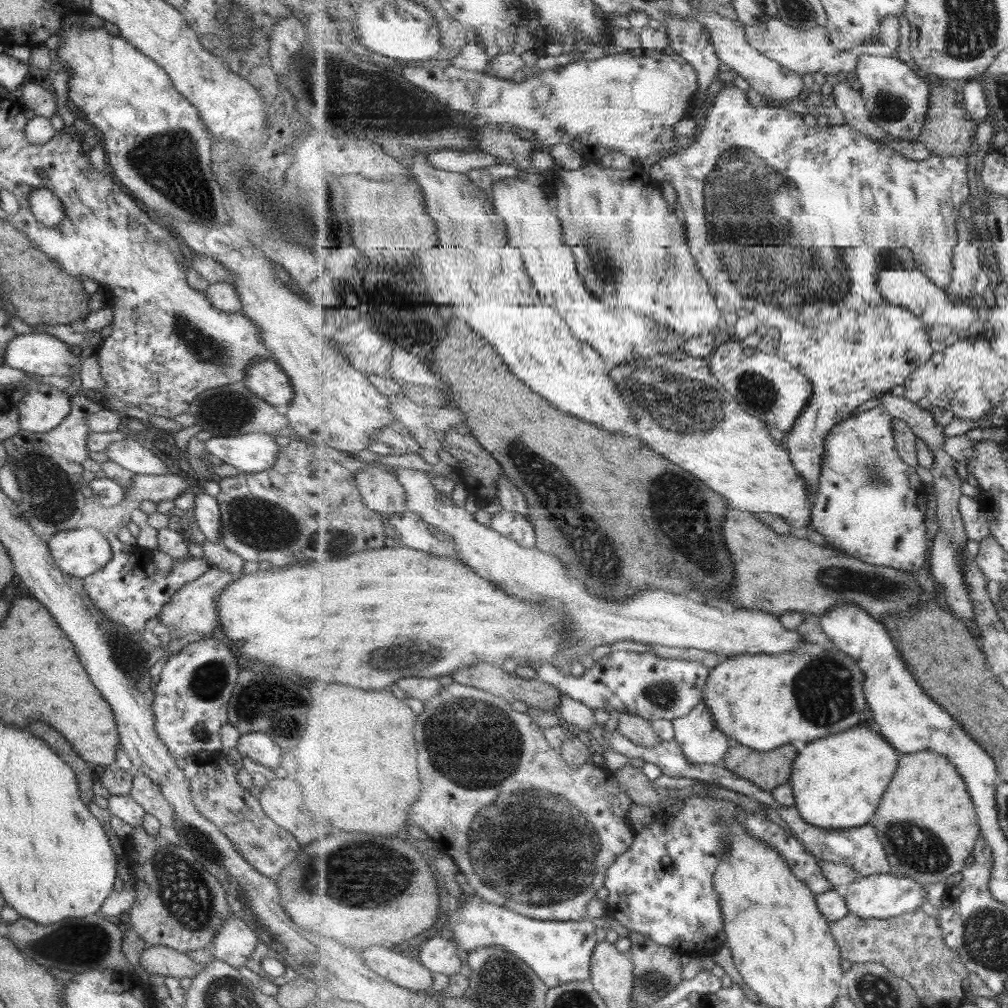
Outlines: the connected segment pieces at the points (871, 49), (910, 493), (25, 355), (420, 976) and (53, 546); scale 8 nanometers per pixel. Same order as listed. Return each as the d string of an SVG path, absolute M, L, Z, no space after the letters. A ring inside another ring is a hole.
M768 16L768 20L764 22L759 21L755 26L746 25L745 27L748 44L753 46L753 49L759 50L765 56L801 75L809 74L813 76L816 72L827 75L836 75L839 72L856 72L857 66L859 66L859 57L863 54L885 57L895 57L897 55L897 50L881 42L879 44L859 45L853 47L853 49L841 51L833 47L829 31L825 25L823 27L815 25L809 28L795 28L785 24L783 19L778 16Z
M877 405L872 409L858 412L856 415L851 415L831 429L831 432L826 436L825 452L822 456L822 476L820 478L818 496L814 500L814 505L812 506L811 527L818 532L818 535L824 537L824 539L820 541L825 541L827 545L832 545L842 550L850 557L857 558L862 562L871 563L875 566L888 566L889 568L896 568L897 570L913 572L921 570L921 568L928 566L929 563L931 541L927 534L926 524L927 511L929 510L929 495L927 492L929 488L926 484L921 482L915 467L907 464L898 453L893 420L894 417L889 415L881 405Z
M17 332L17 335L12 336L7 342L7 348L3 350L3 364L14 368L15 370L23 371L30 376L63 376L79 373L81 354L73 355L70 353L69 346L57 338L46 333L32 332Z
M371 946L369 950L360 950L360 952L366 960L366 963L375 970L377 974L383 975L394 983L398 983L399 986L419 992L432 990L433 974L431 974L431 971L425 967L421 961L415 960L415 956L405 955L399 952L399 950L392 951L386 946Z
M90 527L63 530L46 541L55 566L81 580L110 560L110 547L104 535Z

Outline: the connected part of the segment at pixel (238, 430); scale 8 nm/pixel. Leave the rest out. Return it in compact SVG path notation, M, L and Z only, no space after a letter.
M243 381L224 384L202 390L187 403L187 414L191 414L200 430L212 437L227 437L232 435L261 432L273 437L287 437L288 420L283 414L277 413L270 404L253 394Z

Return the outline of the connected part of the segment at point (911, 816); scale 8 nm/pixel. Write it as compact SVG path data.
M935 751L902 753L899 764L870 824L876 828L883 846L886 846L893 875L914 878L926 886L945 882L949 876L962 872L967 858L974 854L978 838L982 836L978 810L958 767L946 756Z

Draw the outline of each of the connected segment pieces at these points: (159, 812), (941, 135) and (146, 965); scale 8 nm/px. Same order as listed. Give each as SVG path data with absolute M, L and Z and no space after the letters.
M134 772L132 787L128 794L130 798L144 809L147 814L154 816L161 826L171 827L176 815L171 806L163 800L159 787L145 775Z
M928 77L931 95L931 112L926 120L925 130L918 140L932 151L931 156L962 156L973 152L975 144L975 129L977 122L963 106L960 93L935 79Z
M146 946L138 962L148 974L161 974L176 979L191 979L201 969L186 953L165 946Z

